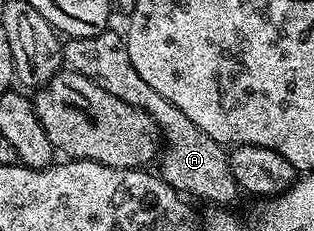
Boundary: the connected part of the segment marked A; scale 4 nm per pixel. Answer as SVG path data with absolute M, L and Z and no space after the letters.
M107 31L67 40L62 47L62 59L73 72L92 79L92 83L104 87L104 91L116 95L116 99L124 99L124 103L142 109L156 122L164 142L160 153L160 176L163 181L183 195L211 201L211 206L233 206L233 201L240 197L240 190L230 170L227 150L216 139L200 131L200 127L196 127L196 123L192 123L192 119L176 107L176 103L168 103L160 91L152 91L152 87L136 75L136 67L132 67L132 59L128 59L126 39L121 32Z

